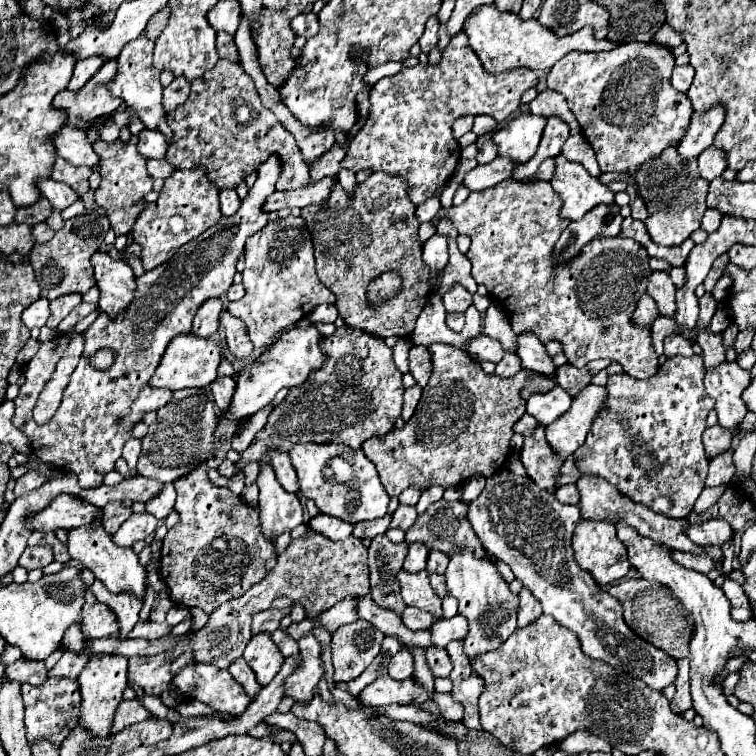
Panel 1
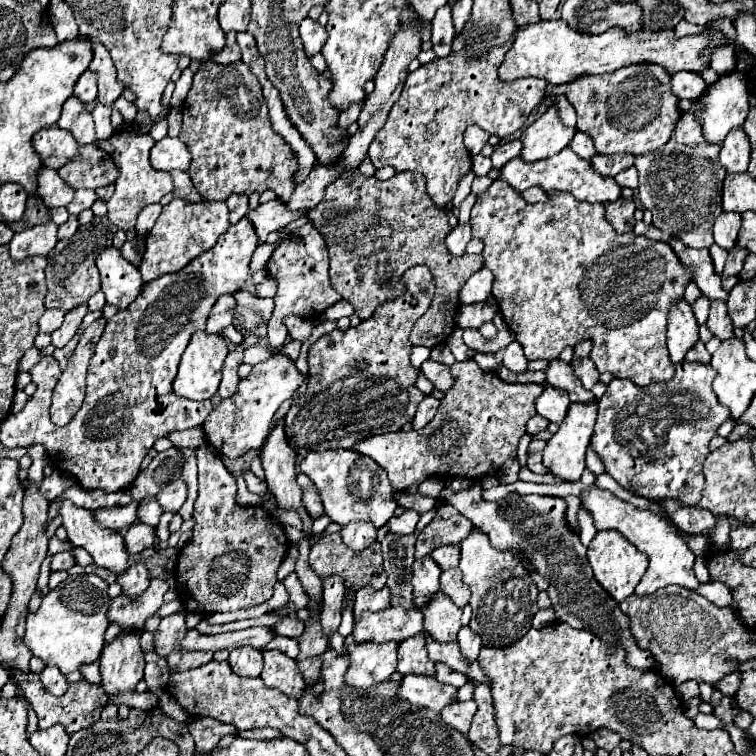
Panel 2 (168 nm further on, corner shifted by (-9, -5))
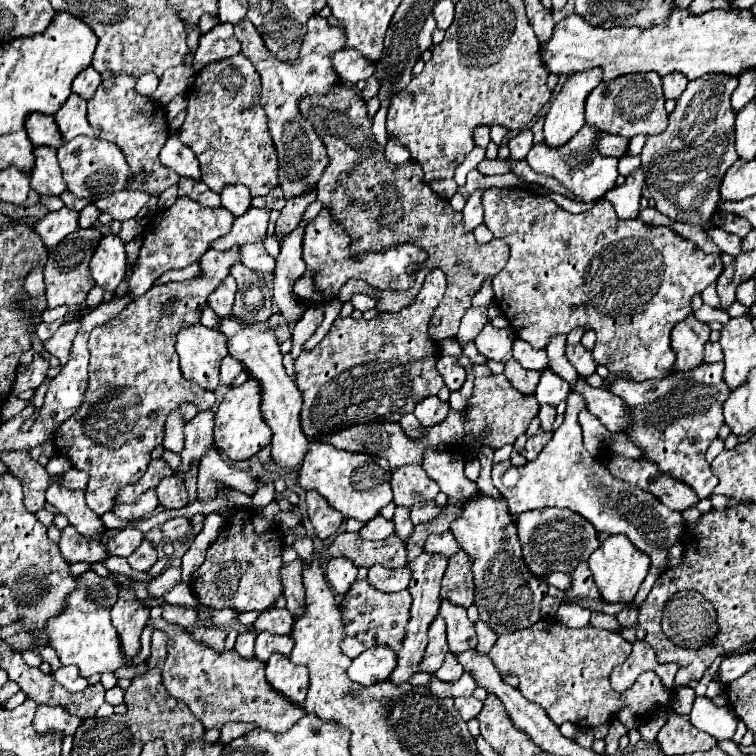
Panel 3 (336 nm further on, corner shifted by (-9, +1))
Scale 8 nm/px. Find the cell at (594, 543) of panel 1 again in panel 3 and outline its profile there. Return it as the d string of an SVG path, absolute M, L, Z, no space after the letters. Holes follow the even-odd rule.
M615 534L603 540L601 546L589 556L589 570L593 572L595 584L605 602L631 602L643 582L643 576L647 576L649 560L631 544L627 536Z

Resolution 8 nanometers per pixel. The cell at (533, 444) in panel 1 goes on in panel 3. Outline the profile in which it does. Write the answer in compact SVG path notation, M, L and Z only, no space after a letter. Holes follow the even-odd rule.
M537 430L537 434L533 434L531 438L527 438L527 444L525 448L521 450L521 456L525 456L527 460L535 460L541 452L541 448L551 440L551 432L543 432L543 430Z

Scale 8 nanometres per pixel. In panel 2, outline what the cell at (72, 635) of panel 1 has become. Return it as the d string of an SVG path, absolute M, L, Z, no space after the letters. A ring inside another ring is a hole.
M99 661L93 662L91 664L81 666L80 672L84 679L86 679L91 684L100 685L101 683L101 673Z

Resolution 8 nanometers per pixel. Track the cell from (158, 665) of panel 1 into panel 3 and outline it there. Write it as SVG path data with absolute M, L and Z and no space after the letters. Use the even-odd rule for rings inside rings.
M205 628L195 629L192 632L192 636L195 640L205 644L205 646L211 646L211 650L223 650L223 642L225 642L225 636L227 632L225 630L219 630L219 628Z

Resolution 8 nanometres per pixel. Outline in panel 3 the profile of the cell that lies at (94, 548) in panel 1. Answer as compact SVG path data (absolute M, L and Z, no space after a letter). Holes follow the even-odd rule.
M57 476L51 478L51 484L47 488L47 502L59 510L59 514L67 516L69 524L75 526L75 530L85 536L87 540L105 540L107 528L101 524L103 520L91 512L85 504L83 490L67 490L57 486Z

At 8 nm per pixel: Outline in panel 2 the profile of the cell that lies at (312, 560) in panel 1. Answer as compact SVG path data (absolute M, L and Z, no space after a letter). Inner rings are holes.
M327 534L323 538L319 538L313 546L311 546L311 554L309 554L309 564L311 568L319 574L319 578L327 578L329 574L339 574L345 578L345 586L351 588L363 588L363 586L373 586L373 588L383 588L387 582L387 574L383 570L383 558L381 558L381 544L375 542L369 548L365 548L363 552L355 552L349 546L343 544L341 534Z

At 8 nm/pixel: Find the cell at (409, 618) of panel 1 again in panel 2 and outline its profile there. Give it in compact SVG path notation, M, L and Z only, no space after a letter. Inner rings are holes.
M389 606L379 612L363 612L353 628L355 642L405 642L423 630L423 612L415 606Z

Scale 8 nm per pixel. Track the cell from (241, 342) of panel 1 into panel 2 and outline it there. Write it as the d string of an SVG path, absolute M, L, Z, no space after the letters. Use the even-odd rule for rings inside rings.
M237 290L235 294L237 306L233 314L233 326L243 334L267 334L267 322L273 312L273 300L271 298L259 298L247 290Z

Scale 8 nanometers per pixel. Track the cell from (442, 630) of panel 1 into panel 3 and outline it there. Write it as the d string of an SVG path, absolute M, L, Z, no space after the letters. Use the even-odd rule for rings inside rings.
M481 620L475 624L475 630L477 630L477 648L475 650L479 654L487 654L489 648L491 648L491 644L495 644L497 634L485 622L481 622Z

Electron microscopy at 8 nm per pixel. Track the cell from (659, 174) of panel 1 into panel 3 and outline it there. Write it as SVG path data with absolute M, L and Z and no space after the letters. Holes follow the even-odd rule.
M707 74L707 76L697 78L697 80L691 80L691 82L687 84L687 90L677 98L675 110L669 114L669 126L667 126L667 130L661 132L659 136L649 136L647 142L645 142L645 146L643 146L643 152L641 152L641 168L643 168L643 172L645 172L645 186L647 186L649 196L655 200L655 208L657 208L661 214L669 216L673 222L683 222L683 224L689 224L689 226L703 226L705 232L707 232L707 236L721 248L721 252L731 254L731 256L737 256L737 254L739 254L739 240L741 240L741 238L739 238L739 236L733 236L733 234L727 234L725 230L713 226L711 220L713 220L713 214L717 212L717 206L719 206L719 202L721 202L719 184L721 184L721 180L723 180L727 168L737 160L737 156L735 156L735 136L731 136L733 124L735 124L735 112L731 112L731 102L729 102L731 92L735 90L735 84L737 84L737 82L739 82L737 76L727 76L727 74Z

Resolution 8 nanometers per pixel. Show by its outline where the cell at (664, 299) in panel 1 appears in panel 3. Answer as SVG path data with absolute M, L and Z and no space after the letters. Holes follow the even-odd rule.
M693 314L675 324L671 332L671 348L677 352L675 370L687 370L703 362L703 344L709 340L709 326Z

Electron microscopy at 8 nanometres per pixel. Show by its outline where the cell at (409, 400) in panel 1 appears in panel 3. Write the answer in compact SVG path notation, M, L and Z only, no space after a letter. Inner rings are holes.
M427 396L427 400L421 400L415 406L415 416L423 426L431 426L443 420L443 416L447 416L449 412L449 402L439 400L437 396Z

